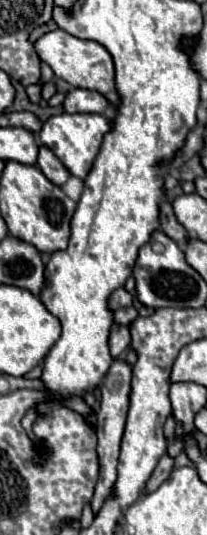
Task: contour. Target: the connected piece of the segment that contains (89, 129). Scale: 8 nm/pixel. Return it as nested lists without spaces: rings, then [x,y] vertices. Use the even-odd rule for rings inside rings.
[[[60,113],[60,115],[54,115],[50,117],[48,121],[44,121],[40,133],[38,133],[38,139],[44,147],[48,147],[62,163],[64,167],[84,179],[84,175],[88,175],[98,151],[100,151],[100,145],[102,145],[102,137],[110,131],[112,123],[108,117],[104,115],[84,115],[84,113],[76,113],[76,115],[70,115],[70,113]]]

